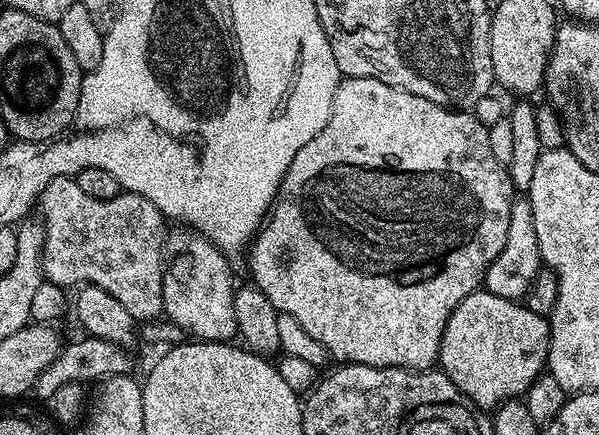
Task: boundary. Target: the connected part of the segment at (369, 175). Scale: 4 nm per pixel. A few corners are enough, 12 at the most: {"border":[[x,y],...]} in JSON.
{"border":[[343,77],[249,246],[336,362],[430,370],[507,245],[474,112]]}

